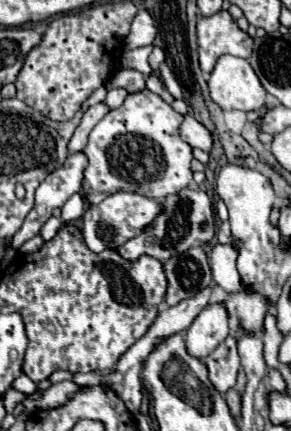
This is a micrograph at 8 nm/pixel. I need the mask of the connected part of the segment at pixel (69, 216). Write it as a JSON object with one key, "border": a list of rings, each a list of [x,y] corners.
{"border":[[[72,194],[68,202],[62,206],[62,220],[68,224],[84,214],[84,200],[80,194]]]}

